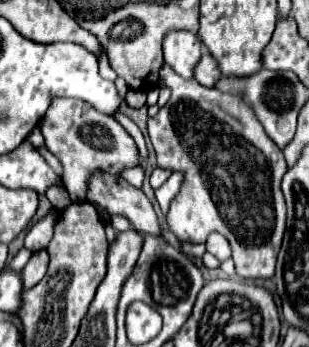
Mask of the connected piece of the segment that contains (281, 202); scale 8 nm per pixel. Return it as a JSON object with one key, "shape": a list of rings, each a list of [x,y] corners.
{"shape":[[[167,63],[159,71],[159,87],[171,89],[169,101],[159,109],[155,117],[149,117],[149,139],[157,155],[157,165],[169,171],[183,173],[183,187],[171,201],[167,223],[179,241],[205,243],[211,231],[219,231],[227,237],[233,251],[237,275],[243,279],[269,279],[275,273],[275,261],[285,233],[285,199],[281,193],[281,179],[287,173],[287,163],[279,147],[271,143],[253,109],[231,93],[203,87],[195,79],[183,79],[175,75]]]}

